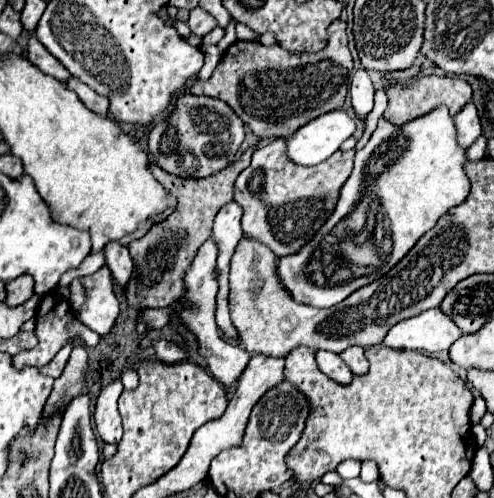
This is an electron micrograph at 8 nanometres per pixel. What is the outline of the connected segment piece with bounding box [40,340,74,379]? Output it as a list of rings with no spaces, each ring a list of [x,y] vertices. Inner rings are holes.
[[[69,340],[64,347],[56,354],[53,360],[42,367],[40,372],[45,376],[50,376],[54,379],[58,378],[63,372],[66,362],[74,347],[74,340]]]

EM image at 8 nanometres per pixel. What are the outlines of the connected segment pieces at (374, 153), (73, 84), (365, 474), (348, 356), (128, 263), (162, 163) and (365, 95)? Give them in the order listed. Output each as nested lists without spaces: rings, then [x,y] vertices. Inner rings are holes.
[[[438,106],[400,128],[380,118],[368,144],[362,150],[356,150],[354,172],[342,186],[334,214],[298,254],[284,256],[276,262],[280,280],[290,290],[292,298],[316,308],[332,308],[354,290],[384,276],[398,264],[398,260],[406,256],[418,238],[436,224],[442,214],[466,200],[470,192],[470,180],[464,172],[466,160],[466,148],[456,142],[454,118],[446,106]]]
[[[70,78],[70,80],[66,82],[66,86],[78,94],[78,98],[82,100],[82,104],[84,104],[88,110],[92,110],[92,112],[96,112],[96,114],[100,114],[100,116],[108,116],[108,98],[96,94],[96,92],[90,90],[86,84],[82,84],[78,78]]]
[[[368,460],[368,462],[362,462],[362,472],[360,472],[360,480],[362,482],[374,482],[378,480],[378,468]]]
[[[350,346],[350,348],[346,348],[340,356],[342,356],[342,360],[350,366],[350,370],[352,370],[354,374],[366,374],[366,370],[368,370],[368,360],[366,360],[366,356],[364,356],[364,348],[362,348],[362,346]]]
[[[112,240],[110,244],[104,246],[104,256],[106,256],[106,266],[112,270],[114,280],[120,286],[126,286],[132,274],[132,258],[126,246],[122,246],[118,240]]]
[[[182,94],[174,104],[174,112],[150,132],[148,150],[156,164],[180,178],[208,178],[232,164],[244,140],[244,124],[234,110],[222,100],[194,94]]]
[[[362,68],[352,76],[352,84],[350,84],[350,98],[356,114],[364,120],[366,114],[372,110],[374,106],[374,88],[372,82],[368,78],[368,72]]]

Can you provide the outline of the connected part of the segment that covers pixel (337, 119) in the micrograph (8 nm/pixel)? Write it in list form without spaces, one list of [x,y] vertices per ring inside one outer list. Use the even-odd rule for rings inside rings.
[[[332,110],[298,128],[288,144],[288,156],[296,164],[314,166],[332,156],[354,134],[354,120],[346,110]]]

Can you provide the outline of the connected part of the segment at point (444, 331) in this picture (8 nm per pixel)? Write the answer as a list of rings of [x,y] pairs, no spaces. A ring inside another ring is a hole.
[[[440,308],[398,322],[390,328],[384,344],[390,348],[418,350],[426,354],[448,350],[464,332]]]

